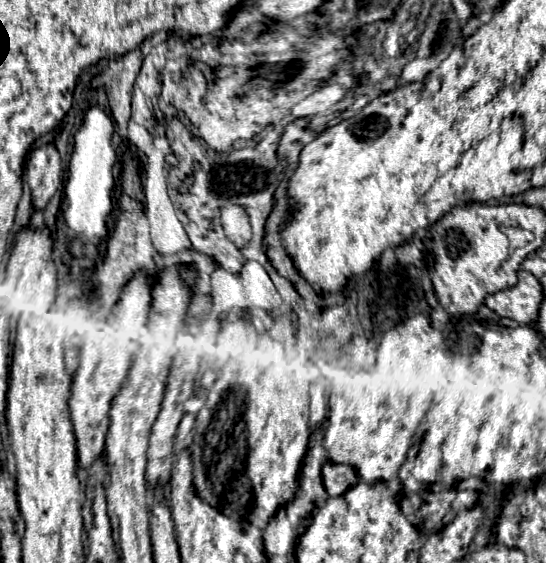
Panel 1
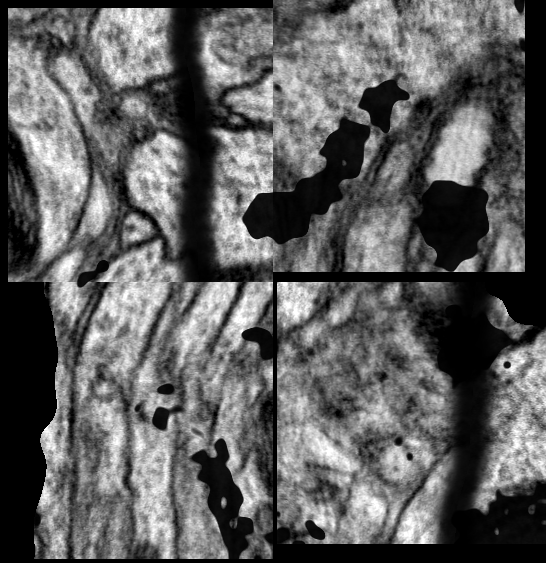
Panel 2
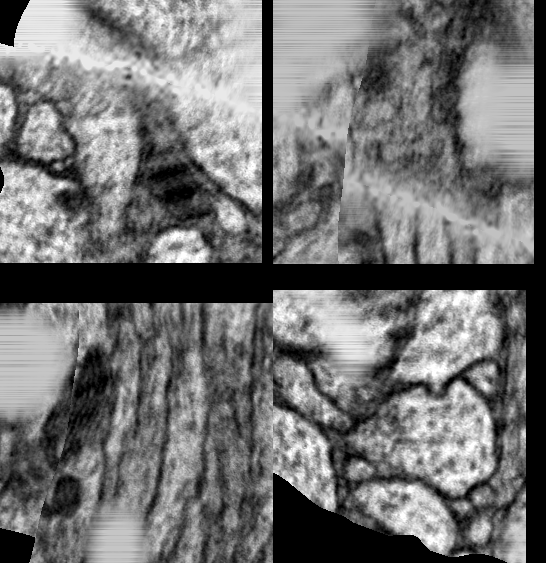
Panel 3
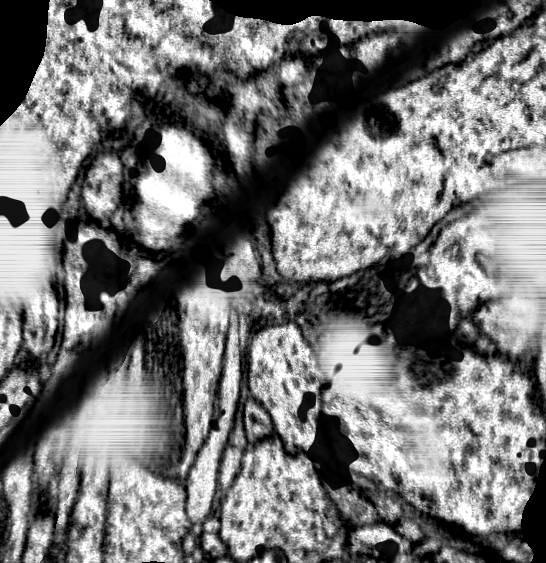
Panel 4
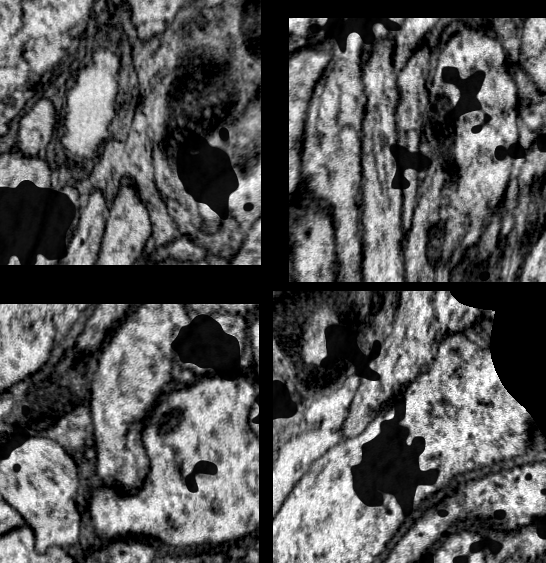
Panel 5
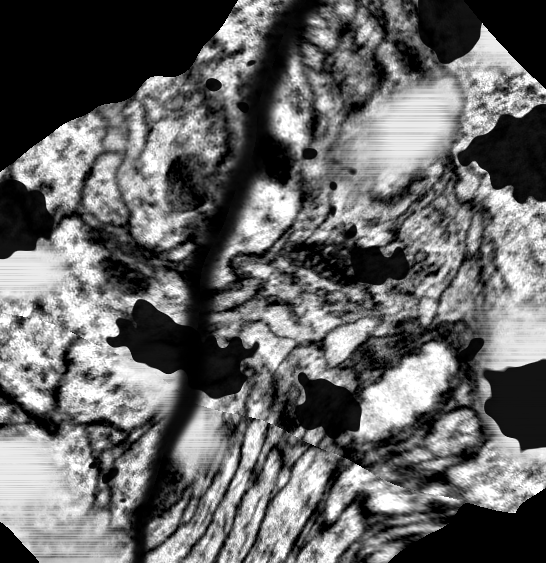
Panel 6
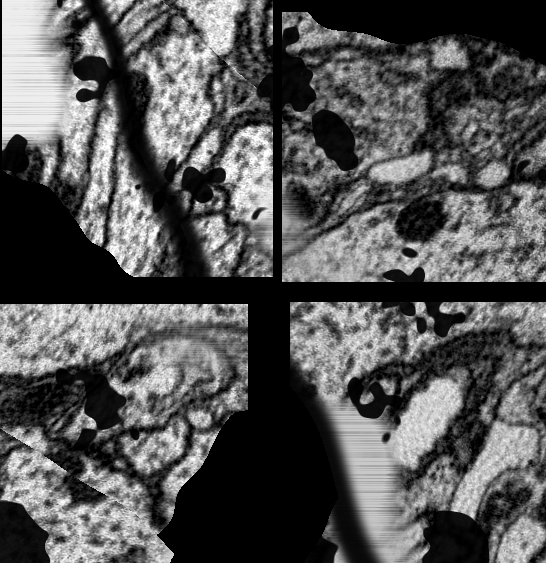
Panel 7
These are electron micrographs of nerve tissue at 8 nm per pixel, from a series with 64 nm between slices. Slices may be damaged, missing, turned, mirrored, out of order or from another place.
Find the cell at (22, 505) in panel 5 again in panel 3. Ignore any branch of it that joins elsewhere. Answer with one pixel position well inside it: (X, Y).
(456, 326)

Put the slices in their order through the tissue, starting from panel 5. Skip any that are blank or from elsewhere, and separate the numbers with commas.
5, 3, 2, 4, 7, 1, 6

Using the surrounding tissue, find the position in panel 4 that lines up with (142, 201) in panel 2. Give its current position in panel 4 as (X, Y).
(261, 388)

